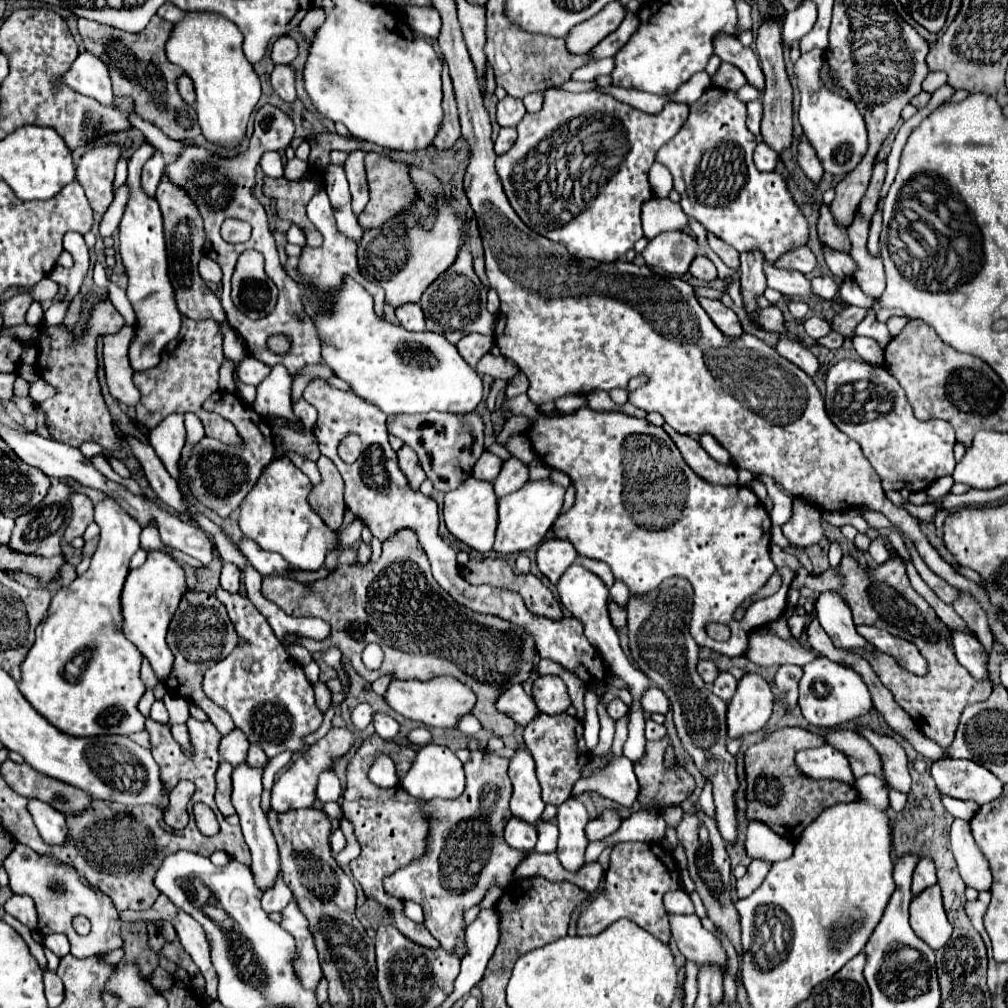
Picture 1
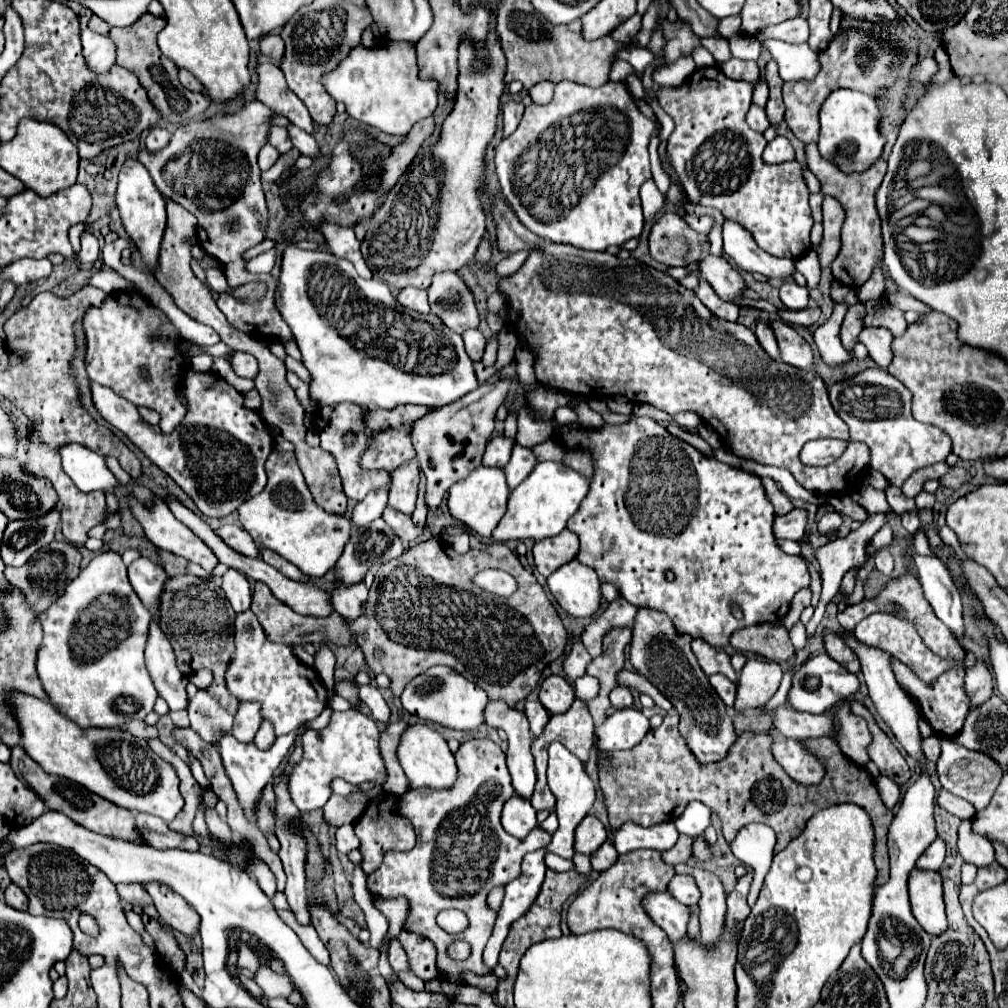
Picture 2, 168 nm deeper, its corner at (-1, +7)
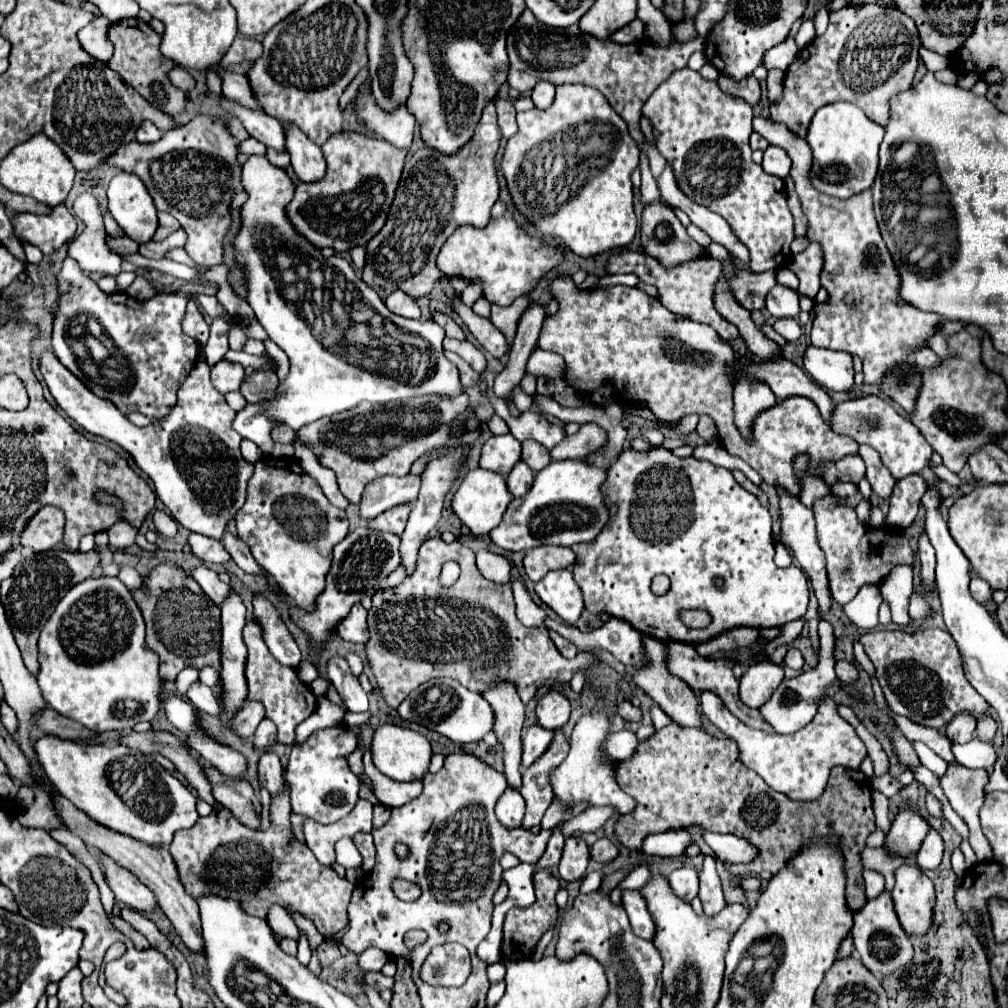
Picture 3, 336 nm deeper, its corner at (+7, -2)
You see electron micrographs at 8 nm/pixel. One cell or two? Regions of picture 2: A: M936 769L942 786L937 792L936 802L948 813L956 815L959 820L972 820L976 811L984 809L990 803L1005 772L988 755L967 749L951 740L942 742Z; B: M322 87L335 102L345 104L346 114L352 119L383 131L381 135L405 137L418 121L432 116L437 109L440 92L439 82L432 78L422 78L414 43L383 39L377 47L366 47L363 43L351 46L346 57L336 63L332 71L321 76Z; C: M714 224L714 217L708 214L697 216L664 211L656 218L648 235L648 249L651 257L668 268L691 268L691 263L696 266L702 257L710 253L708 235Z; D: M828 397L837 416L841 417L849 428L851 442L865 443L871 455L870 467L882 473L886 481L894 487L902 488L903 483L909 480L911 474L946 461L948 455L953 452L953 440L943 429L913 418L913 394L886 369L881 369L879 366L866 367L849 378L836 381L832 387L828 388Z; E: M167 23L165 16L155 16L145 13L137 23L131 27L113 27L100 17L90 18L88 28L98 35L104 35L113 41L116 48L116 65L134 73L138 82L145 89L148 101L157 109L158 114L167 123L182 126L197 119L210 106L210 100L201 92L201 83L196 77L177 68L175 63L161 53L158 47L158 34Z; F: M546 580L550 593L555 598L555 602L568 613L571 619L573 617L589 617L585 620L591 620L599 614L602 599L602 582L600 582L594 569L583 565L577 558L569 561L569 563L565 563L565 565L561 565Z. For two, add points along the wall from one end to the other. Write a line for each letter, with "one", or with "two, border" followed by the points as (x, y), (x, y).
A: two, border (942, 789), (949, 790), (956, 796), (967, 800), (976, 810)
B: one
C: two, border (683, 214), (684, 220), (694, 230), (707, 236)
D: one
E: two, border (178, 68), (178, 80), (188, 90), (200, 92)
F: one

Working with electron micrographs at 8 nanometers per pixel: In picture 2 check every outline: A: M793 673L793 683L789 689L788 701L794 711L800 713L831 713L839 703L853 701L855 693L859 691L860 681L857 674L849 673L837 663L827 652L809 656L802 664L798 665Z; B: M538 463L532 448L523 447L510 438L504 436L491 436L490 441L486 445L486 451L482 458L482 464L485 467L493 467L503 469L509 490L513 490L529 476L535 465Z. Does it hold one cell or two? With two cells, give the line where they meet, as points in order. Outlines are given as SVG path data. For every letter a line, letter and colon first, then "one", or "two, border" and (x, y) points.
A: one
B: two, border (515, 441), (511, 447), (508, 461), (503, 468)

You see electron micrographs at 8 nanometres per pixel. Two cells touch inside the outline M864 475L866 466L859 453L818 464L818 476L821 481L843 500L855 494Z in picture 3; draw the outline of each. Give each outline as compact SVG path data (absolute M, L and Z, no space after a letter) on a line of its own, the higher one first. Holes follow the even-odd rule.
M859 453L842 456L836 461L825 460L818 464L818 476L827 487L837 482L859 484L866 475L866 466Z
M837 482L837 484L830 487L830 491L843 500L855 494L857 490L858 484L851 482Z

